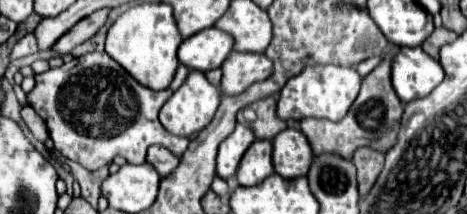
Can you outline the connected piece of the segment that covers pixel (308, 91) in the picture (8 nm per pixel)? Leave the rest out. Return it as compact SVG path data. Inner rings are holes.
M308 65L302 73L288 79L278 95L278 115L282 119L304 119L304 117L324 117L330 121L340 121L354 99L358 97L362 77L356 67L344 65Z

